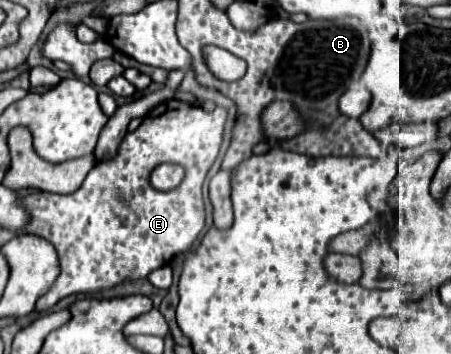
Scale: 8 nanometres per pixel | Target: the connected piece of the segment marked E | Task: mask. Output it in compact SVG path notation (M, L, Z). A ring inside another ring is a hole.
M177 99L163 101L143 117L141 125L135 131L125 135L117 157L113 161L97 163L87 173L83 185L75 193L57 195L37 191L25 197L25 207L29 207L31 221L29 227L25 227L25 231L21 233L35 233L51 239L57 255L61 257L61 275L57 277L57 283L51 287L51 291L47 291L47 295L37 301L37 311L49 311L57 301L67 295L99 293L127 281L147 279L151 271L167 265L175 255L187 253L193 247L205 227L203 181L219 155L225 119L227 109L219 105L213 111L205 111L203 107ZM159 163L179 163L185 169L185 179L179 187L161 193L149 185L149 173Z

